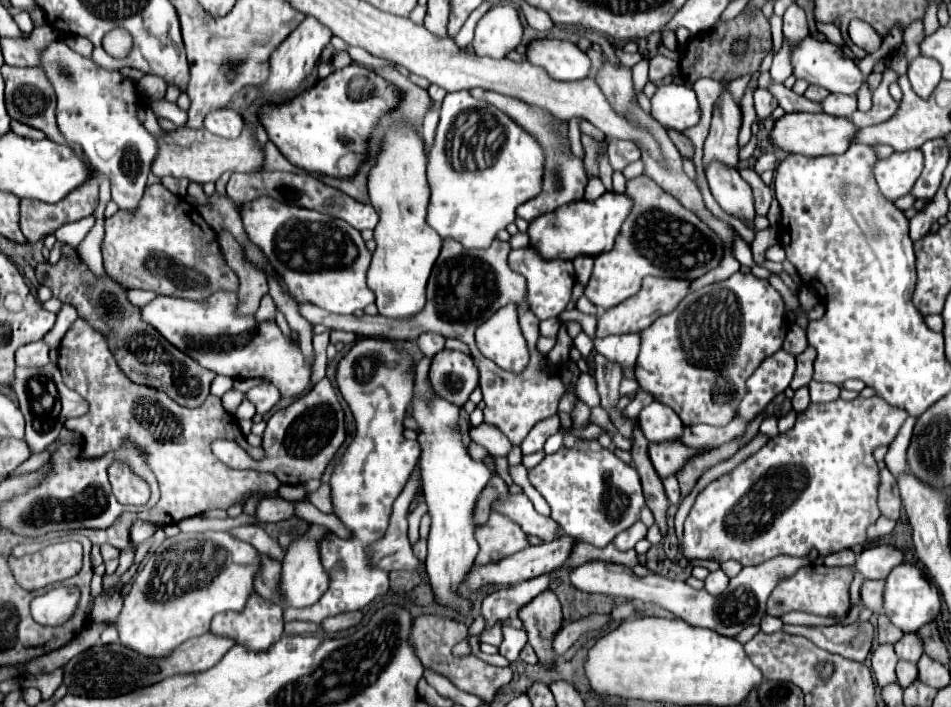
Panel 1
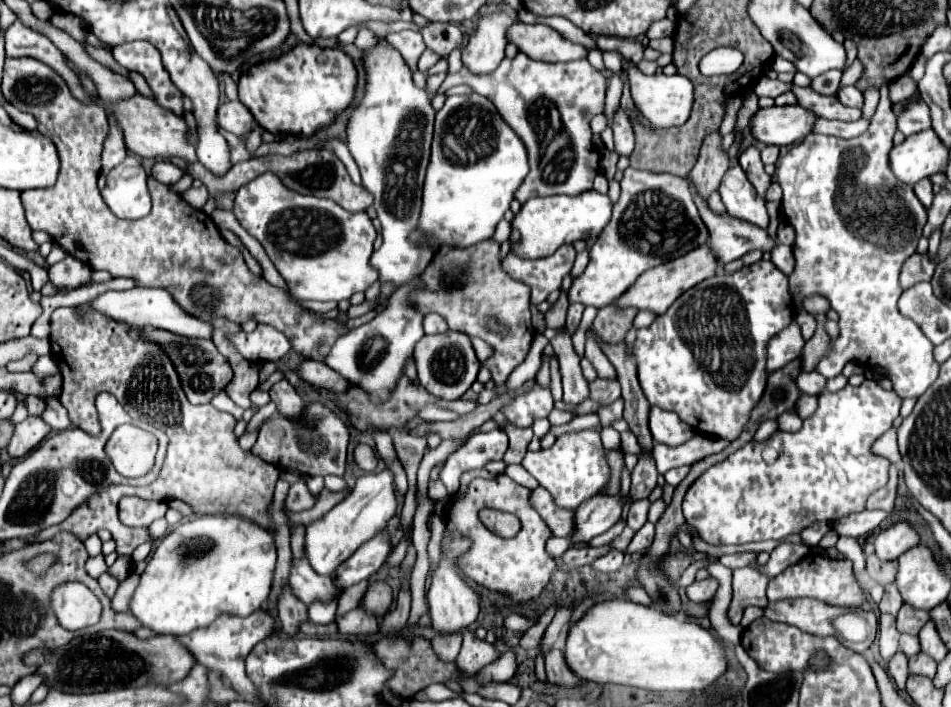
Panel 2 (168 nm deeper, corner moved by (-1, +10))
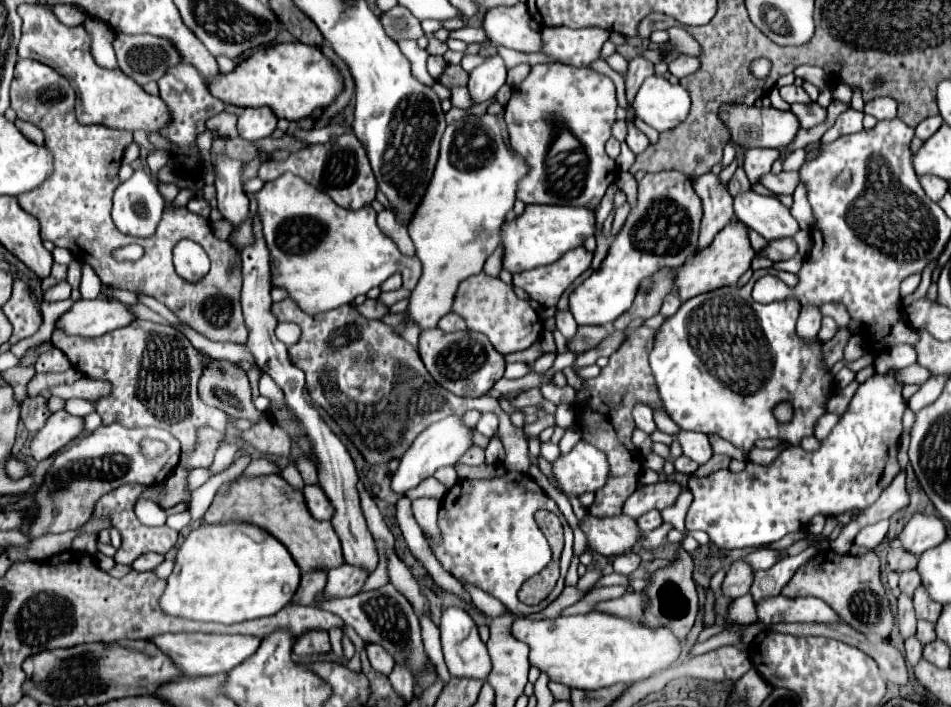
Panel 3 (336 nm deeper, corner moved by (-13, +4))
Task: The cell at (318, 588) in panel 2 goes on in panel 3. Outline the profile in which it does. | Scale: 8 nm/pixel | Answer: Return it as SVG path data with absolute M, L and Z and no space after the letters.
M383 585L381 589L375 589L375 591L369 591L369 593L357 593L353 597L323 601L323 603L319 603L319 607L329 609L331 613L339 615L349 627L355 629L355 633L365 643L381 645L395 659L397 665L405 663L409 667L409 671L413 673L415 685L419 685L421 691L425 691L427 687L431 687L437 681L437 677L439 677L437 671L427 671L425 669L427 663L429 663L429 657L423 649L419 617L411 609L409 601L401 593L397 593L391 585Z

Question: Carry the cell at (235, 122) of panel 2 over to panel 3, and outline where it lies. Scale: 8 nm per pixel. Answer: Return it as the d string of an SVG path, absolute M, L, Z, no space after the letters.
M269 107L243 109L237 123L241 137L247 141L269 137L275 131L275 127L277 127L277 117Z

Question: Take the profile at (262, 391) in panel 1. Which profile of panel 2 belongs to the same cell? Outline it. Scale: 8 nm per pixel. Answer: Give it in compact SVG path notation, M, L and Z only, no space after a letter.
M287 379L277 381L277 383L269 389L269 395L271 395L271 401L275 401L275 403L279 405L279 413L281 413L281 415L293 417L293 415L299 415L297 411L305 407L305 403L301 401L301 397L297 395L297 391L293 389L293 385L291 385Z

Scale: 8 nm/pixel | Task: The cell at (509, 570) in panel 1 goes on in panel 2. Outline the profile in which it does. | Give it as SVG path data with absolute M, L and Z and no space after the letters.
M621 495L615 499L587 499L587 503L583 503L583 507L575 513L573 533L569 537L571 545L589 543L593 537L613 527L621 519L621 507Z

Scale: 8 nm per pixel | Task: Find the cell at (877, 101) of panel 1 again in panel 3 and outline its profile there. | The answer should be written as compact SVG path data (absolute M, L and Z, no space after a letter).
M847 109L839 115L839 119L835 121L835 125L823 135L821 143L831 143L841 135L849 135L849 133L857 133L863 129L863 113L855 111L855 109Z

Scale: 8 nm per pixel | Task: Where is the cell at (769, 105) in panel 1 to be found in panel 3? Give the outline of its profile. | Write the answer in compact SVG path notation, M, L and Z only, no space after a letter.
M787 85L787 87L781 87L779 91L781 91L781 97L783 97L787 103L805 103L805 105L811 103L811 99L809 99L809 95L805 93L803 87Z

